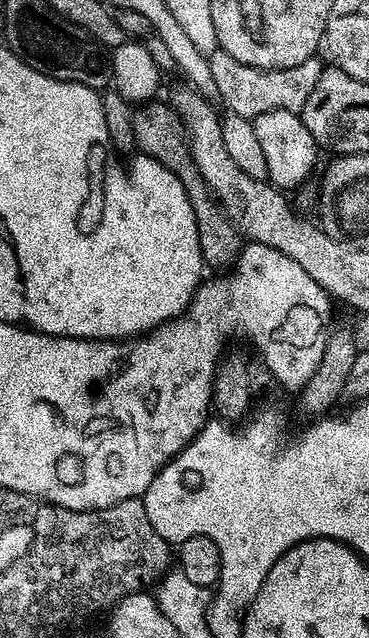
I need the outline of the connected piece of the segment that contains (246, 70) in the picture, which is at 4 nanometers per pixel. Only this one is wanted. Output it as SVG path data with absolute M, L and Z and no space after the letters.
M216 49L208 54L211 63L211 76L215 79L215 87L219 87L220 104L230 113L250 119L263 115L267 111L291 111L300 114L303 103L307 103L307 95L319 83L319 75L323 68L316 56L311 56L303 63L286 69L256 69L247 63L239 63L235 55L227 55L227 51Z

